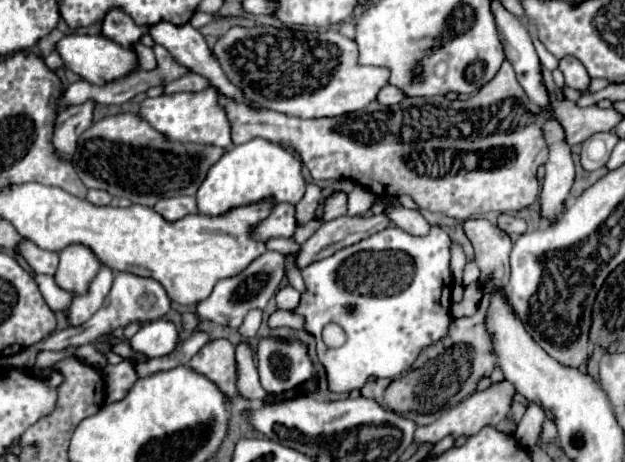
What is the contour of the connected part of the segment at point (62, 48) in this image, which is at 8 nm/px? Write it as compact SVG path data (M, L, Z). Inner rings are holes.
M68 35L56 45L56 51L62 55L66 67L94 85L106 85L108 81L118 81L138 71L138 53L112 43L112 39L106 39L104 35Z

